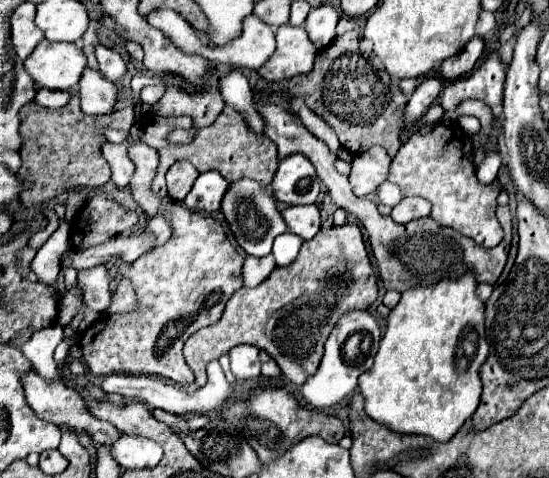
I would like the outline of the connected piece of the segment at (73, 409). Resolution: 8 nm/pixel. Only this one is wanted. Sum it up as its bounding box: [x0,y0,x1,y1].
[23,370,119,444]

